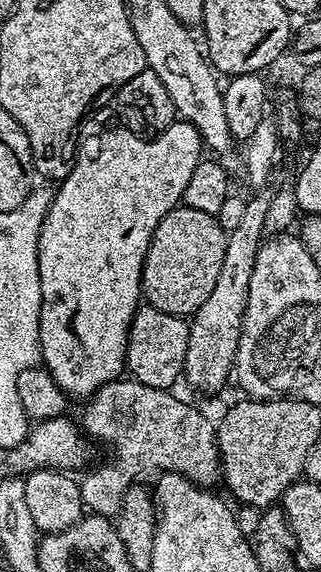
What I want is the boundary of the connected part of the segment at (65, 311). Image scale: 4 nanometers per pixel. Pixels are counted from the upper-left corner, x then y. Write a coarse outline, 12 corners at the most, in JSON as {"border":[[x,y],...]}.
{"border":[[196,127],[96,140],[40,227],[40,358],[65,397],[121,379]]}

